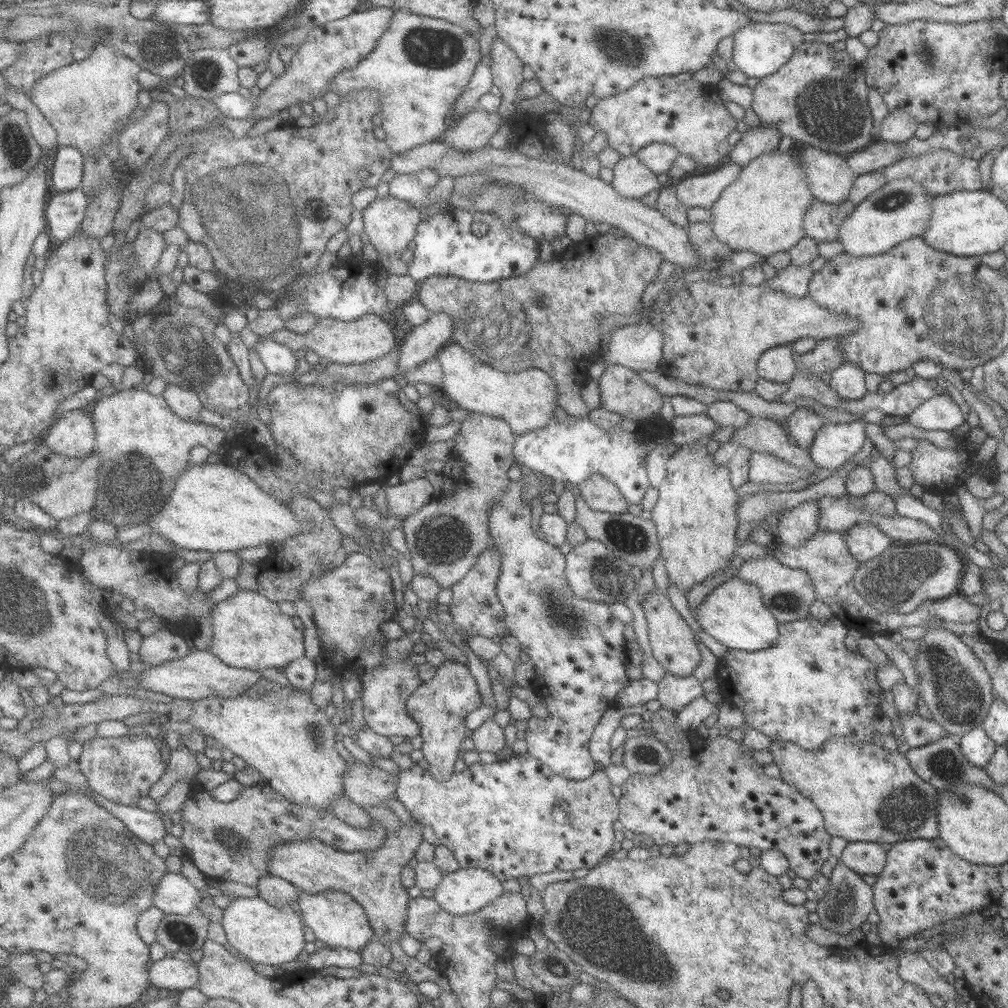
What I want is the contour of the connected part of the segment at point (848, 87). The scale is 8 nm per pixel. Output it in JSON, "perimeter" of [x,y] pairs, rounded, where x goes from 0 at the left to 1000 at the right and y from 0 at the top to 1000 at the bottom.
{"perimeter":[[[797,41],[767,73],[746,86],[745,110],[756,124],[769,125],[775,135],[817,151],[839,154],[869,139],[860,102],[861,85],[849,60],[837,50]]]}

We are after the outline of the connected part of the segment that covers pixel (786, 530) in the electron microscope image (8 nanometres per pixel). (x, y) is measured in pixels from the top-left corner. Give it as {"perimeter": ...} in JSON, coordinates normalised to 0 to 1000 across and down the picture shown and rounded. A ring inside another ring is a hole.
{"perimeter":[[[810,497],[795,498],[786,505],[775,508],[770,516],[769,536],[784,543],[792,543],[805,534],[812,526],[812,502]]]}

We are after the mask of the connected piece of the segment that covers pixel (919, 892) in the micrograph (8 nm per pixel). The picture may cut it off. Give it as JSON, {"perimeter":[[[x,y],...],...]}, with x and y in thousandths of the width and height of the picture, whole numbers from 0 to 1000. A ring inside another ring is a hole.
{"perimeter":[[[931,830],[884,837],[878,860],[863,880],[866,901],[873,911],[869,918],[871,929],[876,937],[886,939],[892,938],[892,932],[907,930],[912,923],[955,906],[970,905],[973,900],[990,898],[995,883],[988,859],[963,857],[945,847]]]}

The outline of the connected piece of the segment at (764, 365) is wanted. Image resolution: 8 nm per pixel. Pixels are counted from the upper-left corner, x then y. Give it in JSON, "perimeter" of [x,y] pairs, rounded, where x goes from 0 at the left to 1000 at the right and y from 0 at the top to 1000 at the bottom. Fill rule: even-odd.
{"perimeter":[[[784,342],[758,347],[750,359],[752,375],[769,380],[783,380],[790,370],[790,353]]]}

